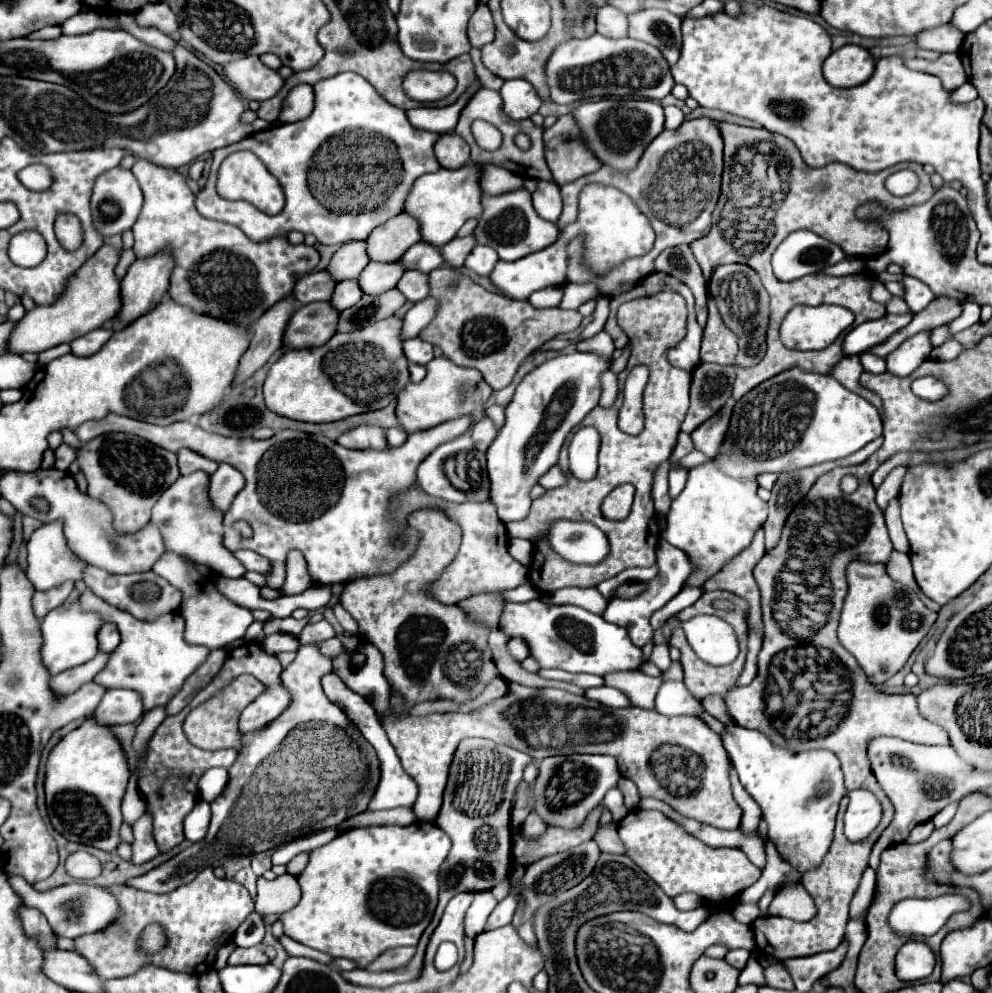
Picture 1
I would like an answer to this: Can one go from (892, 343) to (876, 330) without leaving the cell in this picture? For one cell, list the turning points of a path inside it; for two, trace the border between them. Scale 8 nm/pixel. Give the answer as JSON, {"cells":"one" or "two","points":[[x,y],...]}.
{"cells":"two","points":[[869,352],[876,345],[886,343],[892,335],[901,331],[913,319],[913,314]]}

